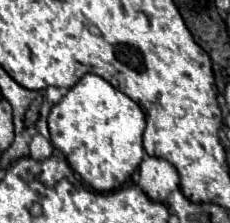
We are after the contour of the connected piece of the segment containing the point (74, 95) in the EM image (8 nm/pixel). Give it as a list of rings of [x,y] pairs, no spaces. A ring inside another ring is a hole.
[[[86,74],[74,84],[48,114],[52,144],[66,156],[72,170],[98,192],[118,190],[134,174],[144,156],[144,126],[142,108],[96,74]]]

